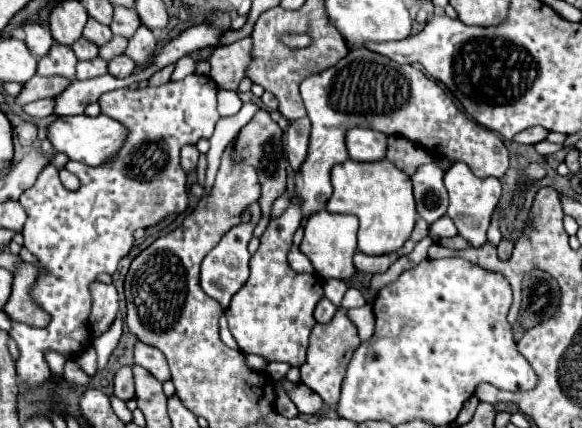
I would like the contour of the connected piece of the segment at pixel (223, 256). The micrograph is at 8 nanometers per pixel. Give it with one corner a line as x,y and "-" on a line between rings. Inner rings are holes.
258,202
252,203
250,206
251,219
248,224
240,224
234,226
222,240
220,244
204,258
202,262
202,272
200,272
200,286
202,290
220,302
222,310
228,310
228,304
232,300
232,296
246,284
248,280
248,262
250,262
250,252
248,252
248,242
253,237
254,226
258,222
258,216
261,214
260,205

